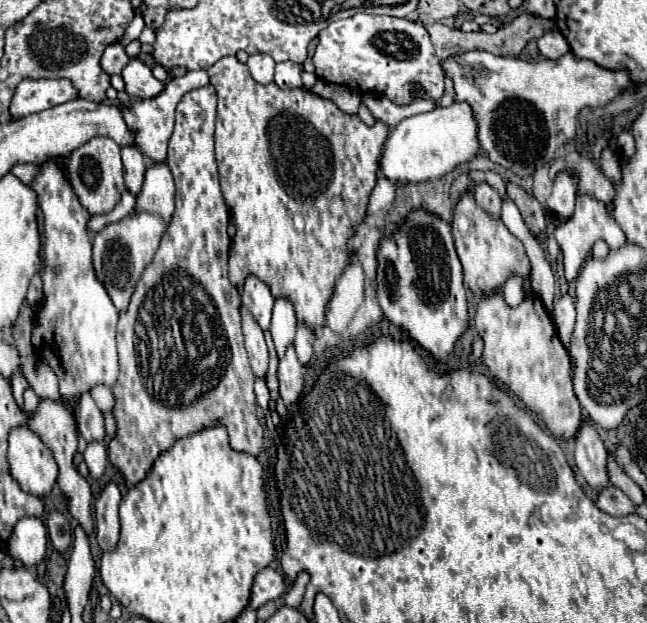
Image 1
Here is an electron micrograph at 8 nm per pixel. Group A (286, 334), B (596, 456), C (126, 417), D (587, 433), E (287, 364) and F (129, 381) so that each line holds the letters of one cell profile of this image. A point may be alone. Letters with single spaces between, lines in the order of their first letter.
A
B D
C F
E

